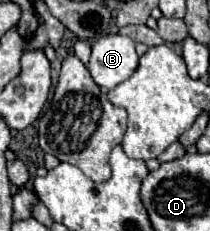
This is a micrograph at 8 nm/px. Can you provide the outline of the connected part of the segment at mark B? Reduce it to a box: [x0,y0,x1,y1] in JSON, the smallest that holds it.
[88,34,138,88]

